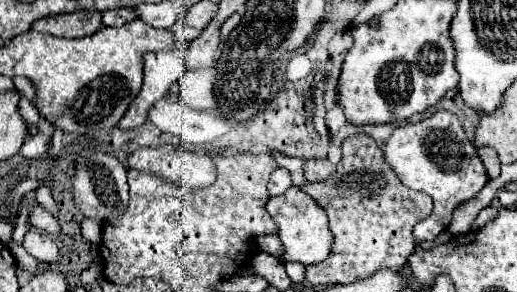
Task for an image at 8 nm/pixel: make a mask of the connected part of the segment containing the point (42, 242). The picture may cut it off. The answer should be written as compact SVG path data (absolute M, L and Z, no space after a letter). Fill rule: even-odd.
M29 229L23 239L23 247L27 249L29 255L33 255L39 261L49 261L55 263L59 259L59 247L53 241L51 235L45 235L37 229Z

